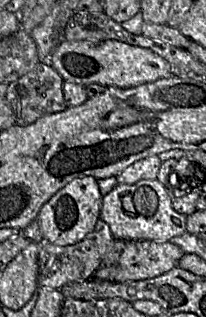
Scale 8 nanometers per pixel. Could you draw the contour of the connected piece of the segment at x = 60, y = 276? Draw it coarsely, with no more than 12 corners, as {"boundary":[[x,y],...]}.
{"boundary":[[99,219],[80,242],[39,242],[38,285],[93,278],[115,238]]}

